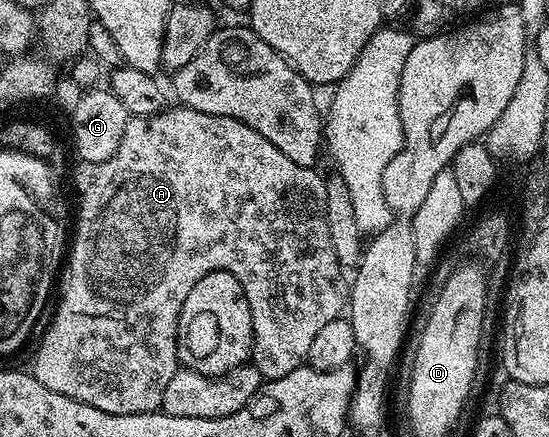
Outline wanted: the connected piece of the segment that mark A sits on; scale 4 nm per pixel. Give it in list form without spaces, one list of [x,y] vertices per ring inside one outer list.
[[[184,105],[170,106],[158,115],[134,115],[123,129],[123,141],[119,141],[119,149],[115,149],[115,153],[107,157],[107,161],[81,163],[78,168],[73,175],[77,182],[77,232],[73,235],[73,252],[69,255],[69,264],[66,267],[64,264],[59,275],[61,296],[57,299],[57,312],[54,313],[49,328],[41,335],[41,344],[33,355],[33,367],[31,366],[32,375],[43,385],[47,385],[51,393],[63,393],[63,397],[71,397],[83,405],[103,409],[103,413],[130,415],[158,410],[163,401],[163,389],[167,389],[167,381],[171,381],[171,377],[179,369],[177,322],[183,301],[187,301],[187,293],[191,293],[191,289],[195,289],[195,285],[203,281],[207,273],[226,271],[239,281],[239,285],[243,285],[253,322],[251,363],[259,369],[262,380],[265,381],[287,377],[287,373],[302,366],[308,360],[311,345],[315,342],[315,336],[323,330],[323,325],[335,321],[342,314],[347,299],[343,287],[341,291],[343,270],[336,261],[328,233],[326,176],[321,176],[313,167],[295,165],[295,161],[279,153],[279,149],[275,149],[275,145],[271,145],[271,141],[267,141],[263,133],[251,129],[243,121],[199,113],[199,109]]]

